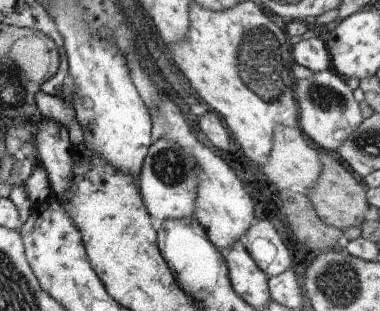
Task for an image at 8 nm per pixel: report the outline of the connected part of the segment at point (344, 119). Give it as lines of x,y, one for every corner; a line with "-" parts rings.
332,68
314,72
310,78
297,80
295,92
300,130
319,151
338,152
338,148
348,140
352,130
358,128
364,120
360,105
353,96
353,90

